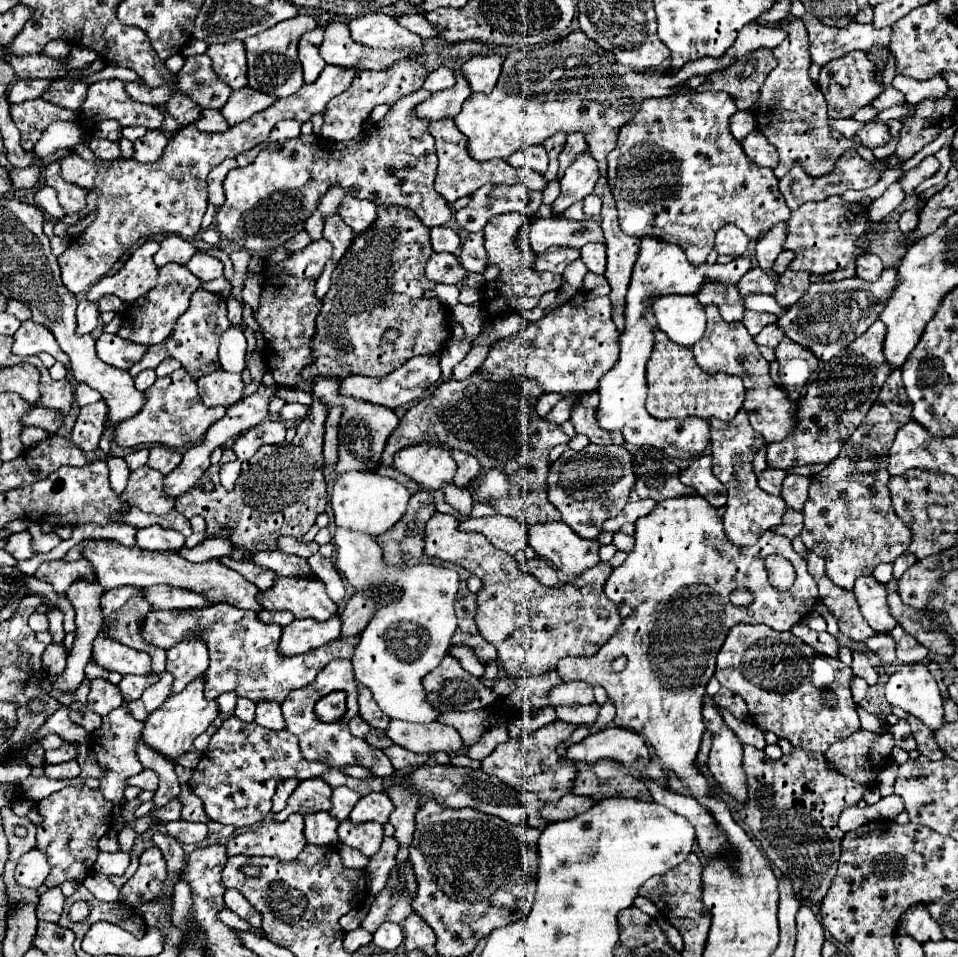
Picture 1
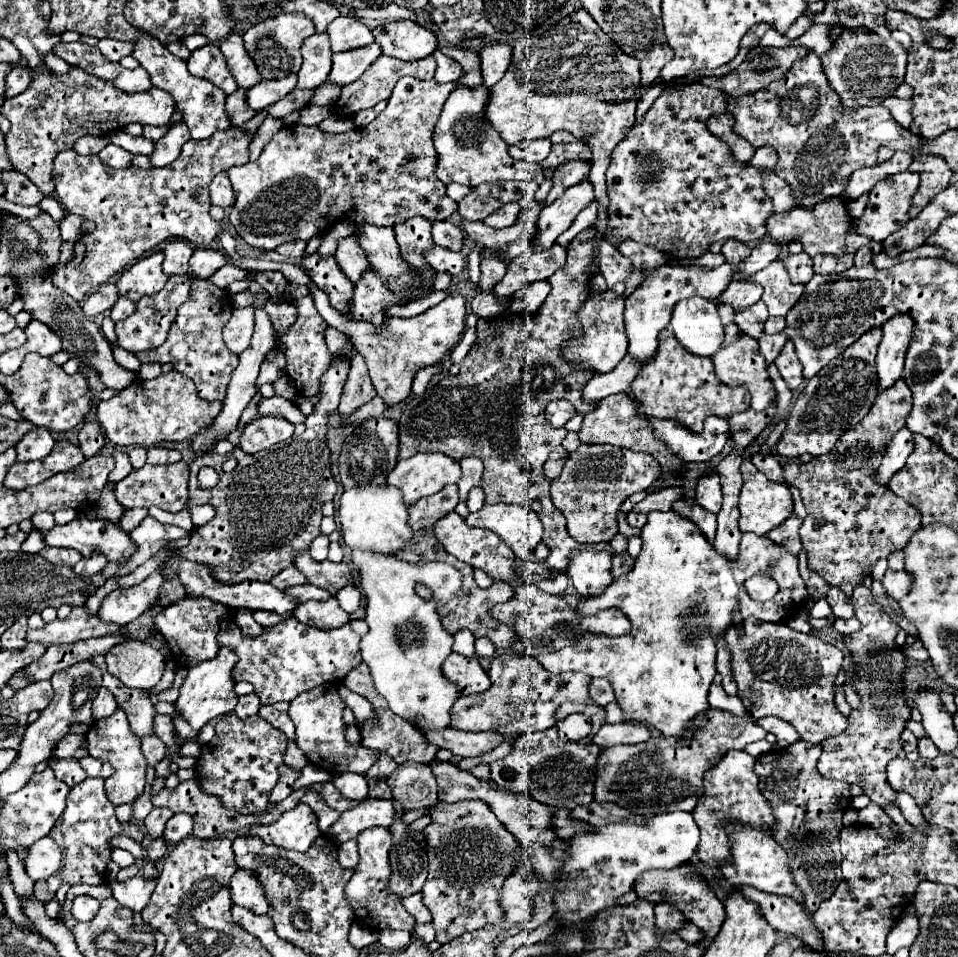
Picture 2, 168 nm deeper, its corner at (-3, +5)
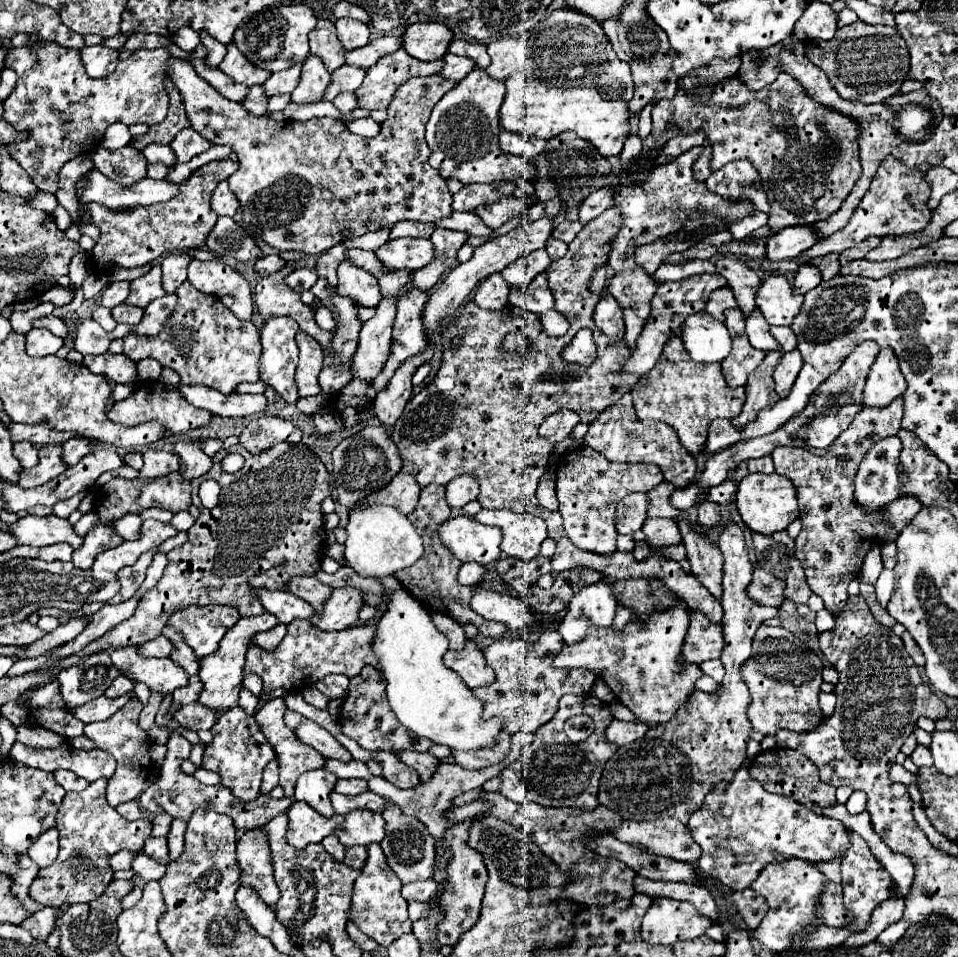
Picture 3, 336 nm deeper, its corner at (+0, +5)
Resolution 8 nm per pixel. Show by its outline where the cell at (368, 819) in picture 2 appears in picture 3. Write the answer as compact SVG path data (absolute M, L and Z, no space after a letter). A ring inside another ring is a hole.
M355 809L353 813L345 815L343 823L339 823L335 837L345 847L379 843L385 837L385 819L381 813Z

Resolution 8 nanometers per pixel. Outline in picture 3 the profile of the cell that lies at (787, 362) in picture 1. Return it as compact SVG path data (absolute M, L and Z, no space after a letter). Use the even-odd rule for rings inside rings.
M793 349L789 353L783 353L783 359L775 367L775 373L773 373L775 391L777 391L777 395L781 399L789 395L799 371L801 371L801 365L803 365L803 359L801 359L801 353L797 349Z

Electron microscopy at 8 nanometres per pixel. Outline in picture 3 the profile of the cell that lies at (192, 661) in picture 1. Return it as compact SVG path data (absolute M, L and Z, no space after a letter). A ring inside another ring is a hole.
M225 605L207 607L187 607L169 617L169 625L175 627L185 643L195 651L197 657L207 657L217 651L219 641L239 621L239 613Z

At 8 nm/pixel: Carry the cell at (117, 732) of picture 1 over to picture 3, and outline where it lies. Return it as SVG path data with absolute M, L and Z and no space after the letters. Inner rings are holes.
M133 697L127 701L127 705L123 705L109 719L105 719L101 723L85 725L85 735L95 743L95 747L111 753L117 761L117 769L115 769L113 777L107 781L107 801L113 807L117 807L119 803L137 799L143 793L143 789L147 787L147 777L151 771L151 759L149 759L151 741L149 741L147 733L141 731L141 727L139 727L141 709L143 709L143 705L139 703L137 697Z

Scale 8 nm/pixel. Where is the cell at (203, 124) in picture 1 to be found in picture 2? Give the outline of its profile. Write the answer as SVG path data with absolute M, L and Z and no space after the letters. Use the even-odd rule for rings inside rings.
M236 89L232 95L228 95L226 109L228 109L230 117L232 117L232 125L242 125L244 121L248 121L248 119L252 119L256 115L254 109L248 109L246 89Z

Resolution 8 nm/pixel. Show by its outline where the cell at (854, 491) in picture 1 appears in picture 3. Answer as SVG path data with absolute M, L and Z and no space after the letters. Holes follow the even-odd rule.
M897 397L883 409L863 407L853 423L833 441L825 455L811 455L803 449L793 447L777 447L771 453L777 473L789 477L789 481L795 485L803 523L801 533L795 539L795 555L805 569L805 577L813 593L827 599L827 611L845 607L847 585L861 573L863 557L867 555L867 543L885 543L873 533L873 519L889 521L889 525L901 531L921 511L921 503L913 497L899 497L897 501L885 505L885 509L879 509L879 513L865 513L865 509L853 501L853 477L857 475L859 463L879 439L895 435L901 429L903 405L903 397Z

